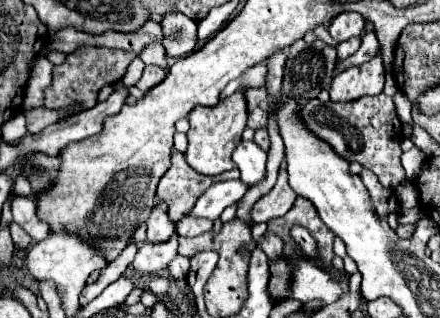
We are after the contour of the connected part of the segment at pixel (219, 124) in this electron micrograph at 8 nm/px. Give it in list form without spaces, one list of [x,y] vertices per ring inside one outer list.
[[[246,87],[238,89],[232,97],[222,99],[214,107],[196,107],[188,119],[188,149],[186,149],[186,161],[192,169],[196,169],[202,175],[220,175],[222,171],[234,169],[232,151],[236,149],[238,141],[242,141],[242,131],[246,129]]]

